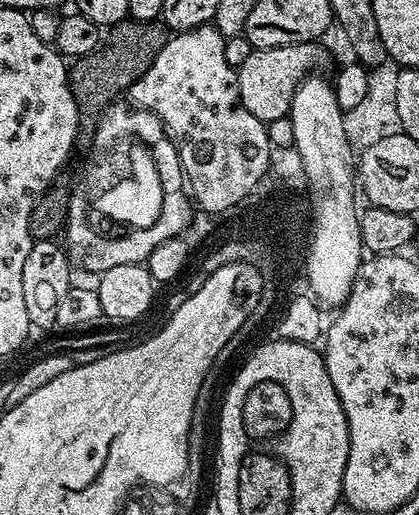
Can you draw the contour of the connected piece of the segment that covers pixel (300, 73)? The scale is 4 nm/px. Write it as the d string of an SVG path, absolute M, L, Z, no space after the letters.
M304 42L298 46L280 46L279 48L267 48L266 50L255 50L247 60L243 60L241 66L236 67L237 83L239 84L239 96L243 100L243 108L251 112L260 122L269 123L271 120L279 120L286 117L293 103L295 92L306 78L310 77L325 62L325 50L317 42Z

